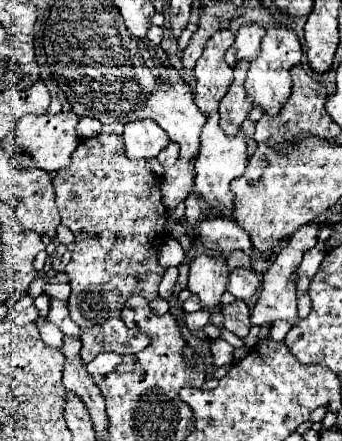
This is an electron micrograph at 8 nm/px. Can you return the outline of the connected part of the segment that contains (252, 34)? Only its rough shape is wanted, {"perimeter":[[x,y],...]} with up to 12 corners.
{"perimeter":[[254,23],[240,27],[226,63],[254,61],[266,29]]}

